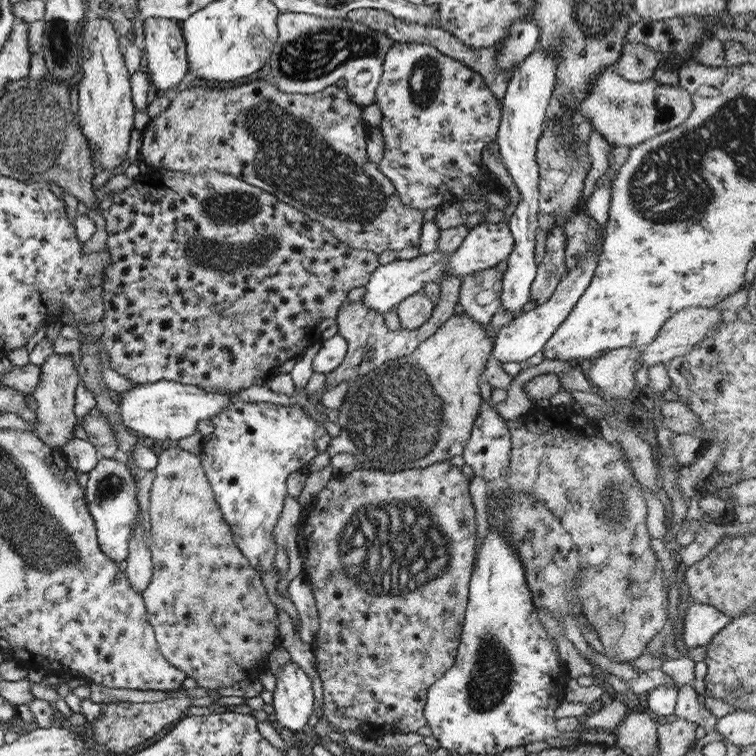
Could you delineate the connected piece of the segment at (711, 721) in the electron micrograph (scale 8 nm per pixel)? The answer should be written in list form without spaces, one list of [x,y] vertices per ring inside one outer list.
[[[692,684],[681,685],[676,692],[674,718],[691,721],[706,731],[713,730],[716,725],[715,716],[697,703],[697,695]]]

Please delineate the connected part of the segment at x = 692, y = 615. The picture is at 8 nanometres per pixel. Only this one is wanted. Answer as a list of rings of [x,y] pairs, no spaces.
[[[691,601],[683,618],[682,642],[687,647],[707,646],[713,636],[733,618],[713,606]]]

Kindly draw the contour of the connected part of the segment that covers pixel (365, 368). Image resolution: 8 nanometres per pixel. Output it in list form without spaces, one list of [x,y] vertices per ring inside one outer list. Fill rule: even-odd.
[[[443,275],[438,284],[440,286],[439,298],[434,305],[431,316],[415,330],[402,329],[391,331],[384,323],[384,315],[367,308],[361,301],[341,303],[337,311],[337,334],[341,335],[347,343],[347,350],[343,360],[326,374],[323,392],[333,388],[343,381],[354,379],[371,372],[384,362],[404,357],[417,348],[419,342],[429,338],[453,313],[453,306],[458,302],[458,290],[461,285],[461,277],[455,275]]]

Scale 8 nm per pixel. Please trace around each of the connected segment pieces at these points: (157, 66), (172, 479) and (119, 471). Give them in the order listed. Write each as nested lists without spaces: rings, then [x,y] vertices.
[[[149,17],[143,20],[144,51],[143,58],[147,60],[145,71],[154,88],[161,94],[170,94],[187,72],[184,38],[179,33],[179,22],[161,17]]]
[[[163,445],[156,452],[158,459],[156,467],[153,469],[154,479],[151,482],[149,497],[147,498],[147,504],[149,504],[147,506],[147,516],[149,516],[149,524],[151,524],[149,526],[151,539],[149,547],[152,575],[149,584],[141,592],[143,605],[147,614],[147,623],[149,623],[153,630],[159,653],[165,657],[169,665],[183,672],[185,677],[193,679],[197,687],[212,690],[223,689],[233,685],[235,682],[256,677],[260,673],[271,650],[279,647],[276,619],[279,610],[269,601],[265,588],[261,583],[259,572],[248,563],[248,560],[233,542],[232,532],[216,503],[213,491],[210,489],[204,470],[201,468],[199,456],[180,449],[178,445],[172,448]]]
[[[118,456],[113,459],[102,457],[87,473],[88,479],[85,488],[82,489],[86,509],[94,522],[98,547],[105,556],[116,563],[126,560],[128,540],[139,516],[135,495],[137,482],[134,481],[134,476],[128,470],[126,463]]]

